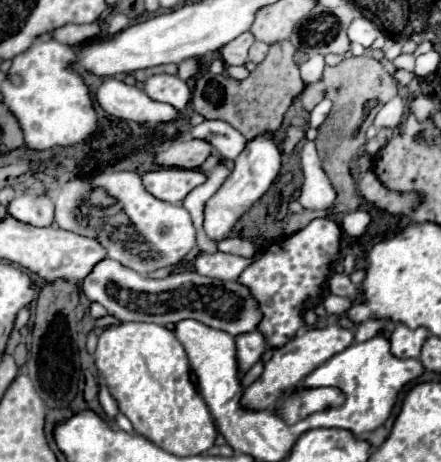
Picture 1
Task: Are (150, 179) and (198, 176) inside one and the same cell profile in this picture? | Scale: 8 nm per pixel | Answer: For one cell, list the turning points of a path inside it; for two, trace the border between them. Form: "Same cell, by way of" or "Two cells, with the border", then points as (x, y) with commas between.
Same cell, by way of (174, 175)

